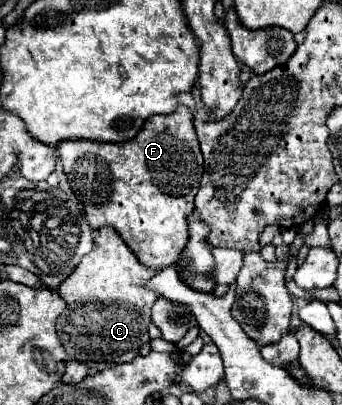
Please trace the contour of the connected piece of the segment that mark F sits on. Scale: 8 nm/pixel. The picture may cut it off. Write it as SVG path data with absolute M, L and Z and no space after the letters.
M179 106L173 114L151 116L145 128L129 142L105 144L87 140L69 140L57 146L63 170L69 178L71 190L83 202L85 216L93 228L113 226L139 262L147 268L165 268L179 260L183 246L187 246L187 214L193 210L193 198L199 190L203 174L203 156L193 128L193 114L187 106Z

